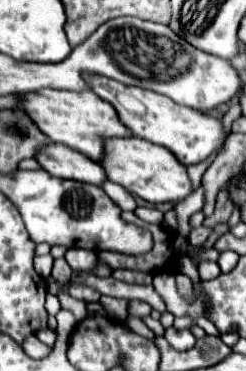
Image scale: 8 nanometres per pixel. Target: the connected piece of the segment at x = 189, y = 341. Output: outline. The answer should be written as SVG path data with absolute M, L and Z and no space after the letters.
M176 328L166 330L166 340L176 350L190 350L196 344L196 336L190 330L176 330Z

